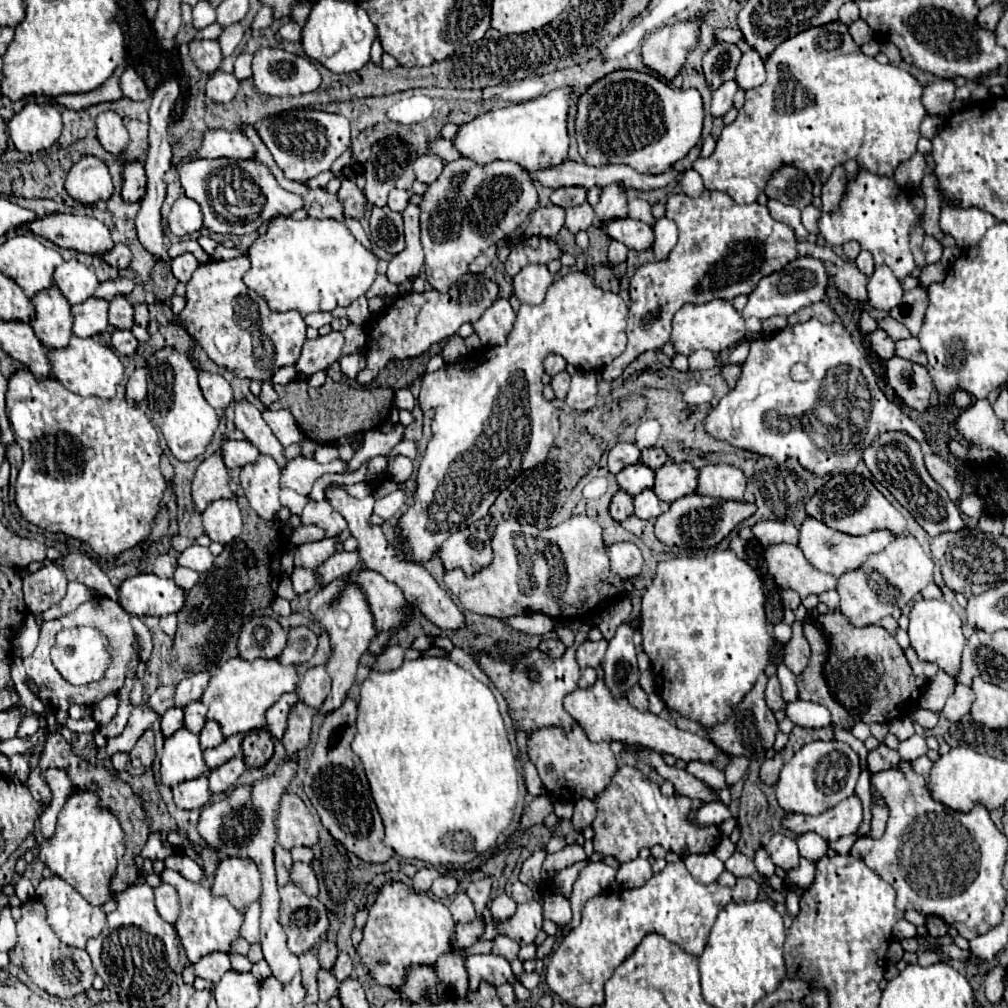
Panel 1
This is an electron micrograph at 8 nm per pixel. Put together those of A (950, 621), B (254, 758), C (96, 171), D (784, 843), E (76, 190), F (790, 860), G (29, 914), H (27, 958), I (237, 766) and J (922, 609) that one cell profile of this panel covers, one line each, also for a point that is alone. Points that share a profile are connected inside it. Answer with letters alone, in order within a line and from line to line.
A J
B
C E
D F
G H
I

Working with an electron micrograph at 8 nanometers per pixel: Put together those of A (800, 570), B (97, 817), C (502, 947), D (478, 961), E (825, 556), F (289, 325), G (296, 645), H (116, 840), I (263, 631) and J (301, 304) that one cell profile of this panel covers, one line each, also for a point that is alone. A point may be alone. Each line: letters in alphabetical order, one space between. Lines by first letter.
A
B H
C
D
E
F
G
I
J

